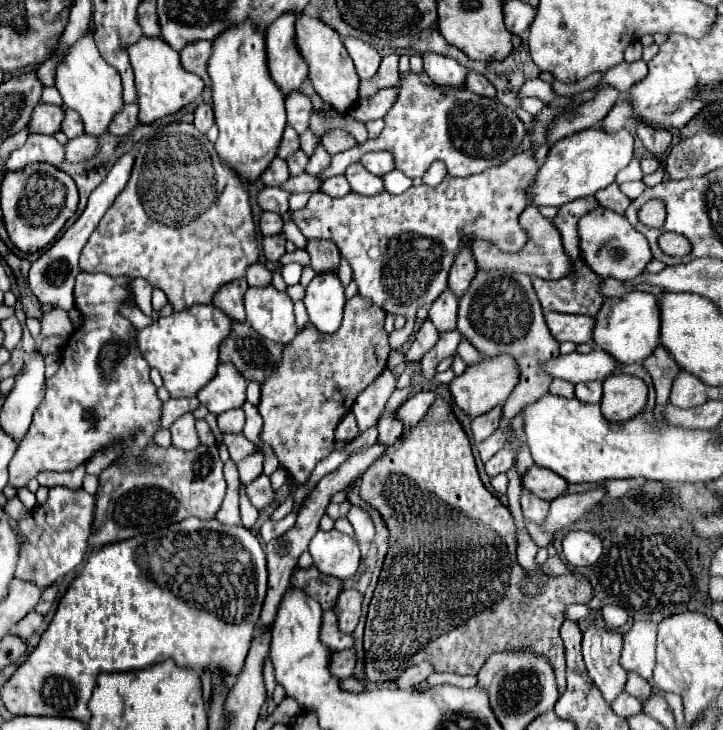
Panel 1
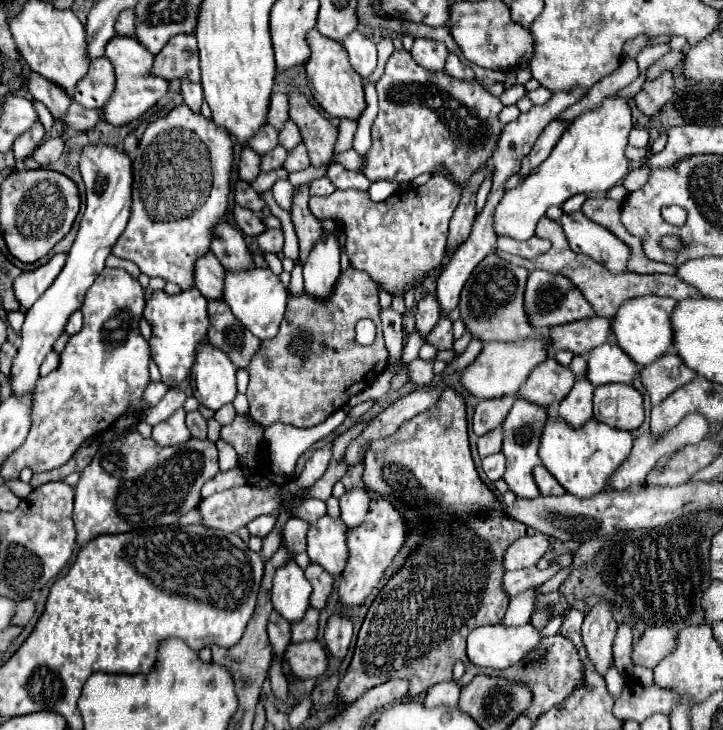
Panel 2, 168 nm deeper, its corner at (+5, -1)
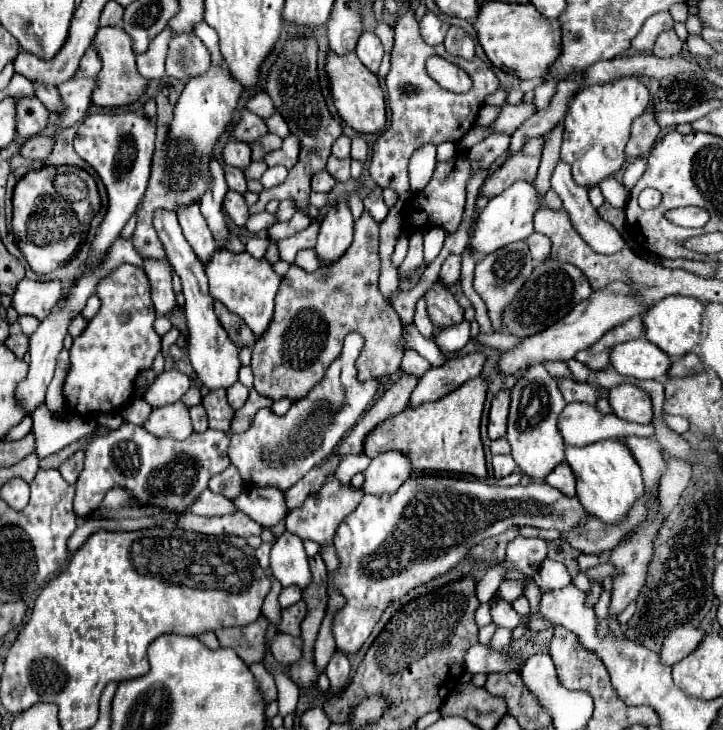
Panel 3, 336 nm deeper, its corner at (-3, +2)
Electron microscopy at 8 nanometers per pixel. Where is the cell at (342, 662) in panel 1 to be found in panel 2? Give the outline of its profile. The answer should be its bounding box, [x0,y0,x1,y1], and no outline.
[284,641,328,679]

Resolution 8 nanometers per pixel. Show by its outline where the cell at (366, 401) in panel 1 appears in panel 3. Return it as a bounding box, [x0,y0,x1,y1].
[192,490,236,516]

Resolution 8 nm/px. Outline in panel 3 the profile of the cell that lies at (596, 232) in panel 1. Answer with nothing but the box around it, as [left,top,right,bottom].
[552,160,624,254]

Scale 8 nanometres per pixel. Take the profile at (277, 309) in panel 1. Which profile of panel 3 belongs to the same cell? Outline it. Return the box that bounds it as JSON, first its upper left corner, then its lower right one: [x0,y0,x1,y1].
[206,250,282,336]

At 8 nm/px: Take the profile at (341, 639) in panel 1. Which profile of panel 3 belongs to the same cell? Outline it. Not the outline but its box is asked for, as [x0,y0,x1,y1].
[276,600,306,636]

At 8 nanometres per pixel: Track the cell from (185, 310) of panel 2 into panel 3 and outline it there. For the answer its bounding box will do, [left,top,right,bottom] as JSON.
[144,258,176,316]

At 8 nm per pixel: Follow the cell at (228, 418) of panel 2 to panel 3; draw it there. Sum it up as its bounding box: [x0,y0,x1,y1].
[226,382,248,410]

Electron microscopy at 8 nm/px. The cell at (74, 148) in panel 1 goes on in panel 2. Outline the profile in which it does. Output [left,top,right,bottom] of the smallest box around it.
[34,137,64,165]

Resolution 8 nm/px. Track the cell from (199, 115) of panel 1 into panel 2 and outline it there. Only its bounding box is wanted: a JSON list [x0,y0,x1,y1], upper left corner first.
[182,81,204,113]

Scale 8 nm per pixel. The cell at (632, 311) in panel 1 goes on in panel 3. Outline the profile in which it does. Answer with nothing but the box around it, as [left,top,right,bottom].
[642,296,704,360]

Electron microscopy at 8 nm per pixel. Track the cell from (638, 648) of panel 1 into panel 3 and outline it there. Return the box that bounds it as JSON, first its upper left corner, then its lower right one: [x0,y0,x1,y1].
[660,626,706,666]

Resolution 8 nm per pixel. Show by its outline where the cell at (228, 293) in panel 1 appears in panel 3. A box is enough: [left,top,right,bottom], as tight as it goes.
[176,204,216,262]

